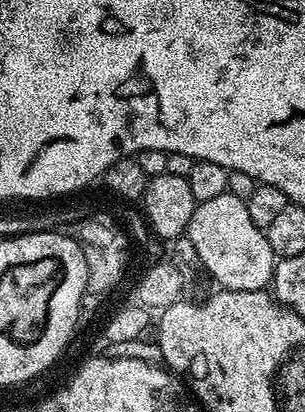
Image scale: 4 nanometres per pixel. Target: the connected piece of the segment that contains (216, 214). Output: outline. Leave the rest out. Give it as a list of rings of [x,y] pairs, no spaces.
[[[226,192],[217,198],[209,198],[209,202],[196,203],[193,218],[189,218],[189,226],[185,234],[197,250],[197,258],[202,271],[204,273],[207,271],[219,283],[220,289],[228,292],[240,292],[241,290],[261,292],[272,283],[277,263],[275,251],[269,246],[266,231],[253,226],[253,218],[249,218],[247,201],[237,198],[237,194]]]

